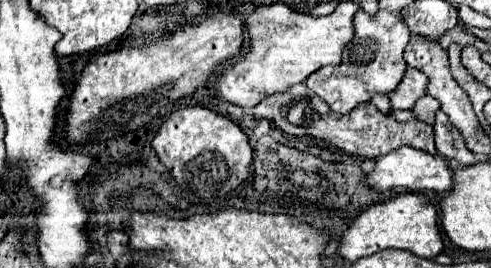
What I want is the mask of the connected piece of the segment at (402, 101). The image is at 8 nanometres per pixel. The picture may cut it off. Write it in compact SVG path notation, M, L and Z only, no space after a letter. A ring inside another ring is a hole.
M407 68L401 86L389 98L397 110L409 110L411 106L417 104L419 98L427 96L427 84L429 80L425 74L421 74L421 70Z

